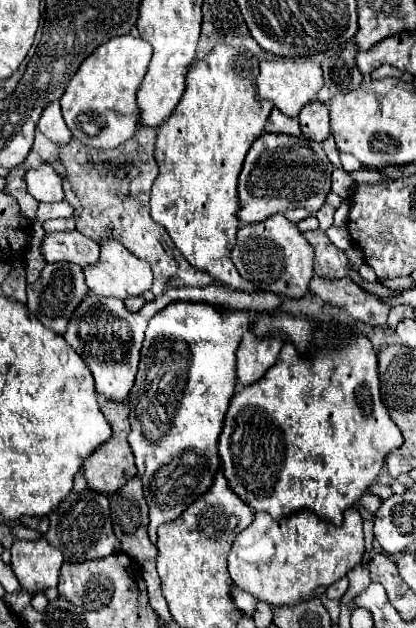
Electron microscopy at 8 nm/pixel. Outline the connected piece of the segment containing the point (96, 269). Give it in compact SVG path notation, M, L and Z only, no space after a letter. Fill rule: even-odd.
M102 239L102 241L98 241L98 245L100 245L98 263L84 267L86 285L90 291L94 291L96 295L102 295L102 297L114 295L118 299L126 299L130 295L140 295L142 291L150 289L152 271L150 271L150 265L146 261L134 257L126 247L122 247L122 243L118 243L114 239Z

